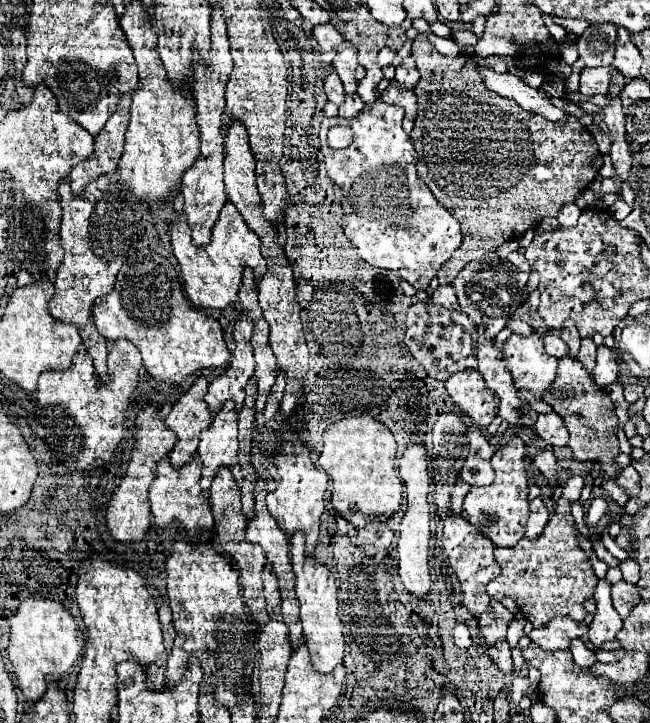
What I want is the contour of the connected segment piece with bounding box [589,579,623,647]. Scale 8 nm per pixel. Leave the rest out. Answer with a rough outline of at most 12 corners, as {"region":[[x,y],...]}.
{"region":[[599,581],[597,613],[589,641],[599,647],[615,639],[623,621],[611,605],[611,585]]}

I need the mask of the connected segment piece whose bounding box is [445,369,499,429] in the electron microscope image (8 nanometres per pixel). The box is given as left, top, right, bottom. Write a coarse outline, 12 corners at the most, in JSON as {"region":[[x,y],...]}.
{"region":[[477,369],[451,375],[445,387],[479,429],[497,417],[499,401]]}

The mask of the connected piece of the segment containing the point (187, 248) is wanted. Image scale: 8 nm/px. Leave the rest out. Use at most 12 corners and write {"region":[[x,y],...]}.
{"region":[[225,201],[207,247],[173,213],[171,247],[195,307],[225,309],[265,275],[259,237]]}

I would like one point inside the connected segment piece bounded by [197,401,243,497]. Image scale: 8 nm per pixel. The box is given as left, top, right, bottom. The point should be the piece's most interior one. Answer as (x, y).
(218, 446)

